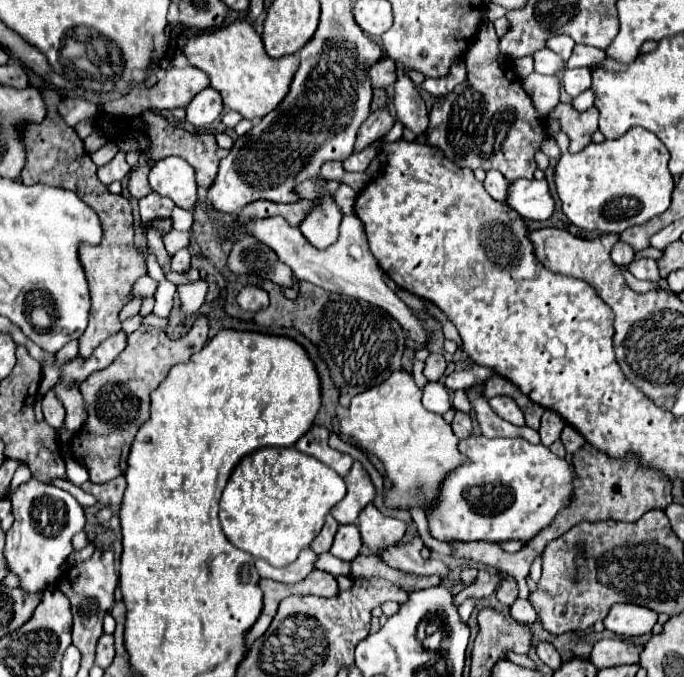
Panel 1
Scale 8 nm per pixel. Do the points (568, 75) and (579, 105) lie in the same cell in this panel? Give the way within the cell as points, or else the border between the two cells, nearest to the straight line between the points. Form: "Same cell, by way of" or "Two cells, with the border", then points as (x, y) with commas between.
Two cells, with the border (573, 99), (578, 97), (580, 94), (588, 90), (589, 88), (592, 88)

